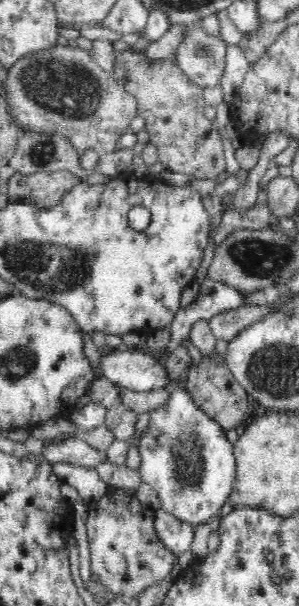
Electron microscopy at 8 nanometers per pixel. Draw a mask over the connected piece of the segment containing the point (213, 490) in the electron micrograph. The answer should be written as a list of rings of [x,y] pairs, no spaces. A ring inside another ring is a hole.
[[[181,386],[167,390],[166,400],[162,400],[158,408],[150,410],[148,426],[139,438],[138,472],[141,480],[154,488],[154,496],[158,496],[158,504],[162,505],[164,511],[185,521],[185,524],[196,526],[208,522],[211,515],[221,510],[230,498],[237,473],[233,444],[228,441],[225,428],[197,405],[189,389]]]

